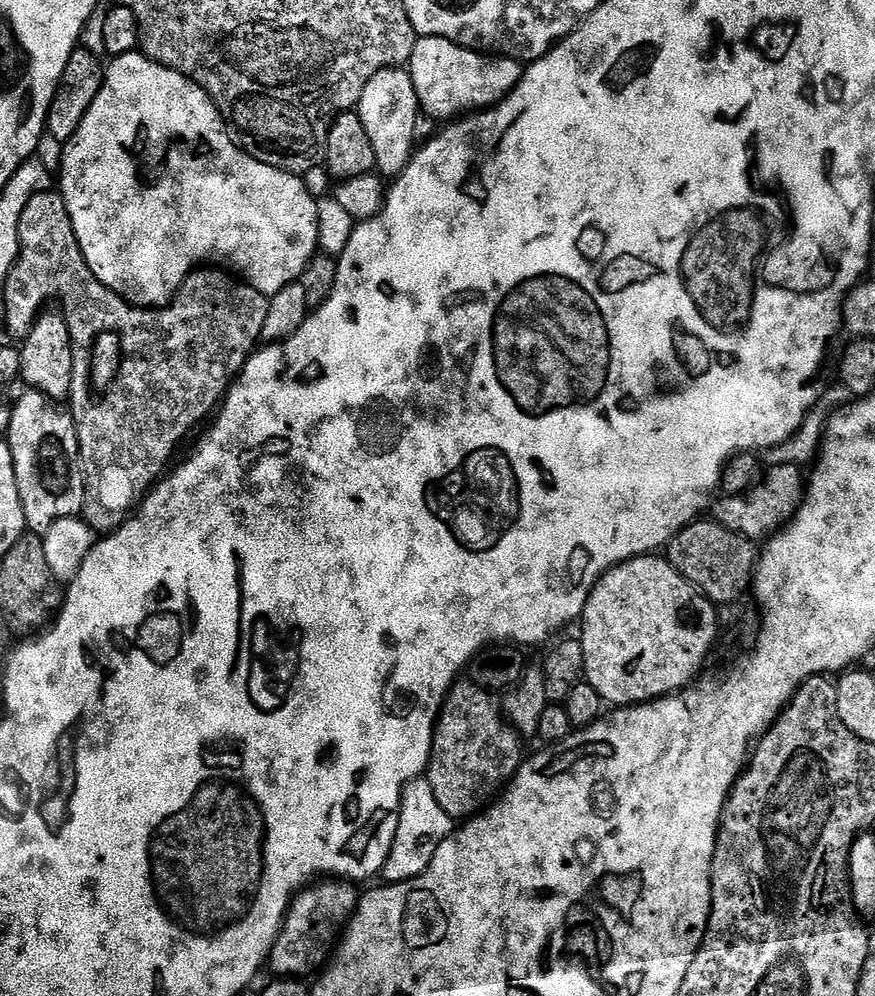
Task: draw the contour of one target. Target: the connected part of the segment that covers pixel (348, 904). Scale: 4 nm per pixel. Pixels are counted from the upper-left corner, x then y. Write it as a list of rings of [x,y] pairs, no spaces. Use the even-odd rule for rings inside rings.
[[[328,878],[296,893],[292,906],[284,918],[280,937],[272,948],[270,968],[272,964],[277,977],[304,978],[307,972],[325,967],[334,945],[341,939],[348,921],[352,919],[352,913],[356,910],[358,899],[356,888],[355,883],[345,882],[339,878]]]

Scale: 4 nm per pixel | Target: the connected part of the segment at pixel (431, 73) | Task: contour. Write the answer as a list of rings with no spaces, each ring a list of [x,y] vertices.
[[[421,36],[414,46],[412,59],[406,65],[412,74],[414,90],[418,94],[418,102],[425,117],[433,116],[439,122],[448,122],[470,112],[478,112],[482,108],[492,108],[499,100],[505,100],[518,86],[524,76],[521,61],[511,60],[509,56],[490,56],[483,52],[472,52],[469,48],[458,46],[446,38]]]

